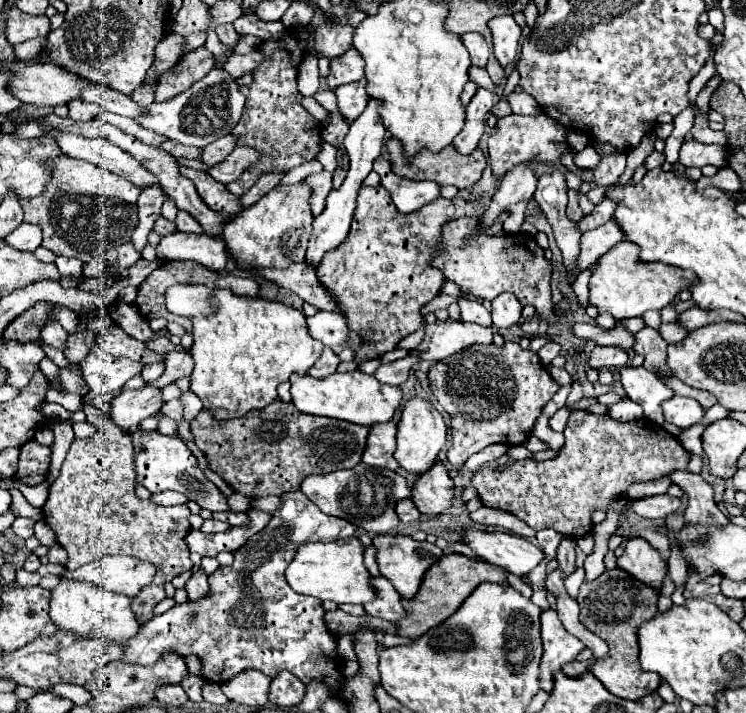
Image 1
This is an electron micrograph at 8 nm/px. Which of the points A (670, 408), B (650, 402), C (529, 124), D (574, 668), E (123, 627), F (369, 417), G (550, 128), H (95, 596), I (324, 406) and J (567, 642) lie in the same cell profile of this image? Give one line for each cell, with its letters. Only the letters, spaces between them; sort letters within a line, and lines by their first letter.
A
B
C G
D
E H
F I
J

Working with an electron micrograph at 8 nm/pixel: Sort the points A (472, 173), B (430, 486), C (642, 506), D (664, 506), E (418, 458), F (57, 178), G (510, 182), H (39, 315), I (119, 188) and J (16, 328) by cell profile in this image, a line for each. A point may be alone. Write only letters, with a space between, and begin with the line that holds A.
A
B
C D
E
F I
G
H J

